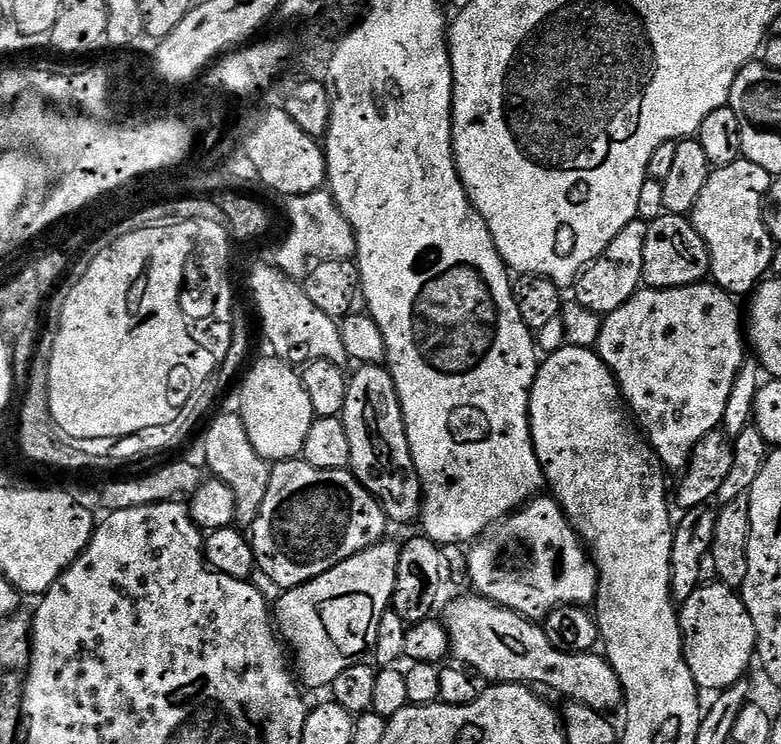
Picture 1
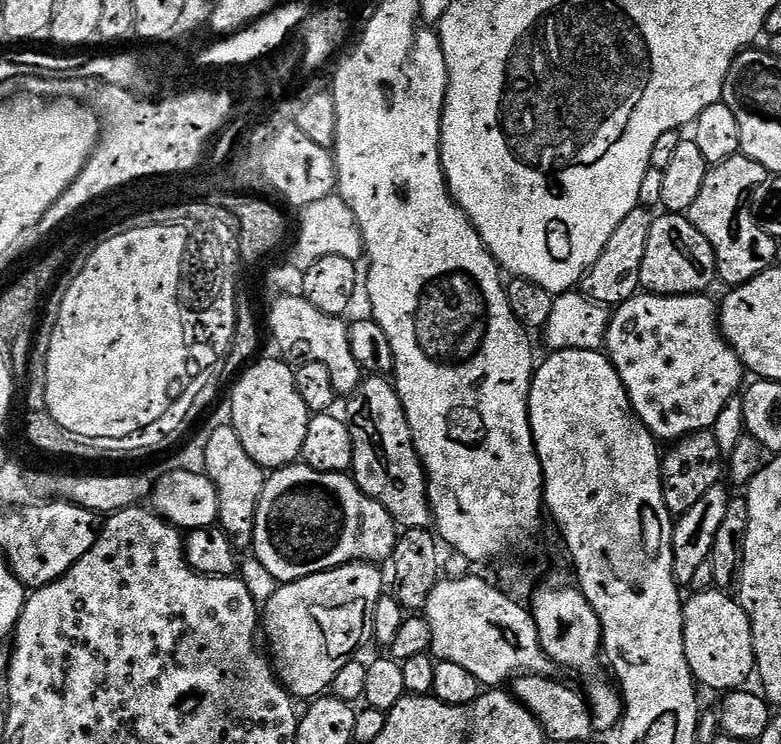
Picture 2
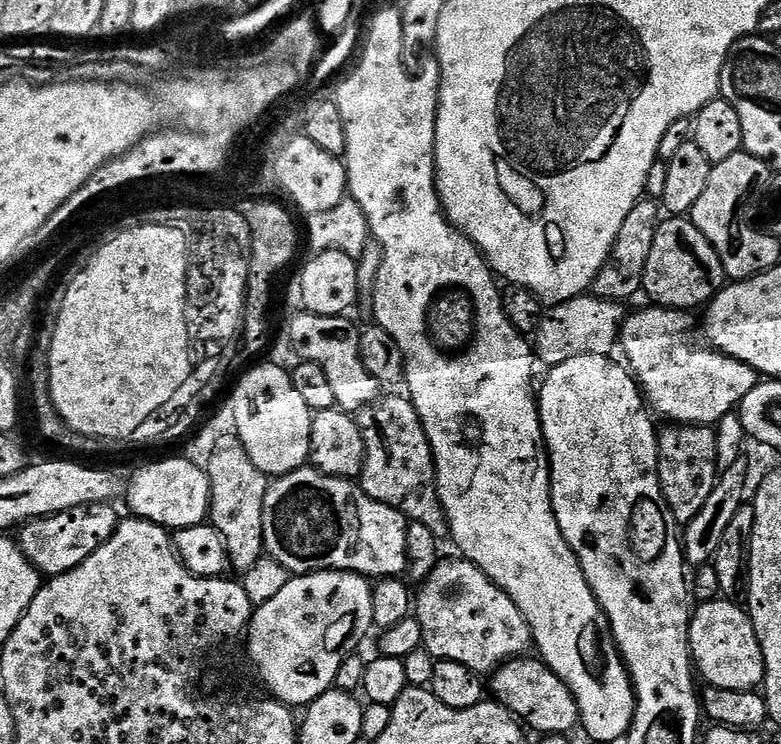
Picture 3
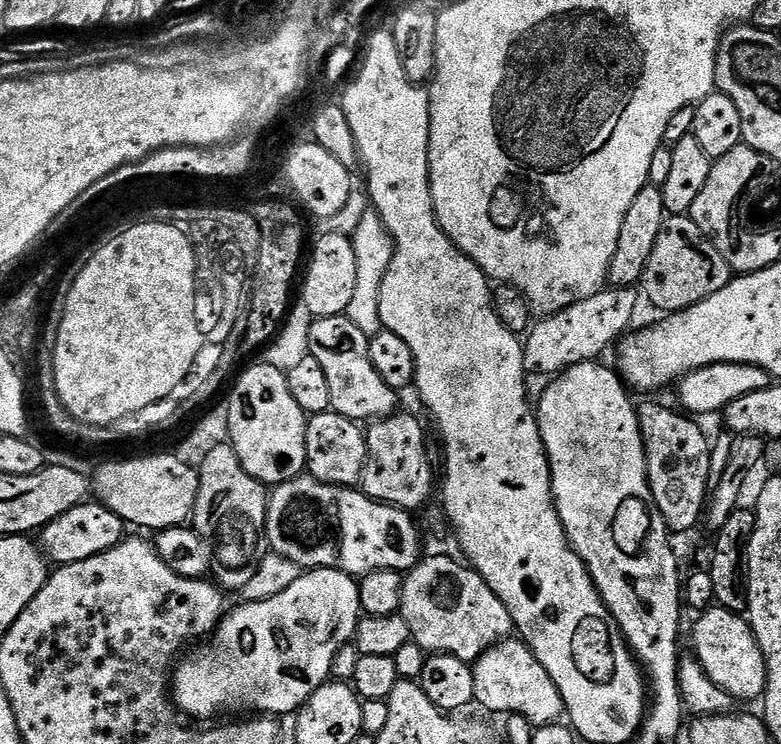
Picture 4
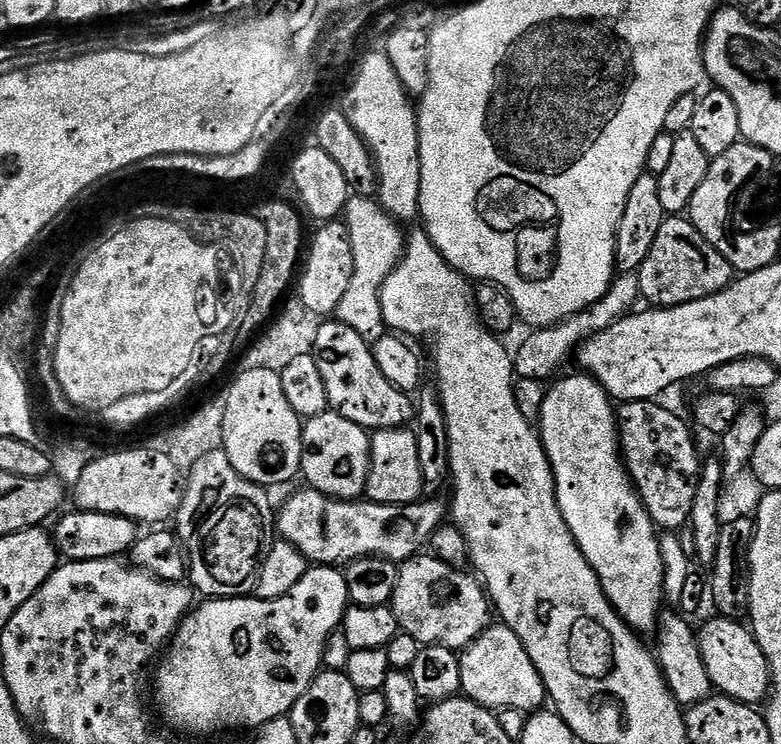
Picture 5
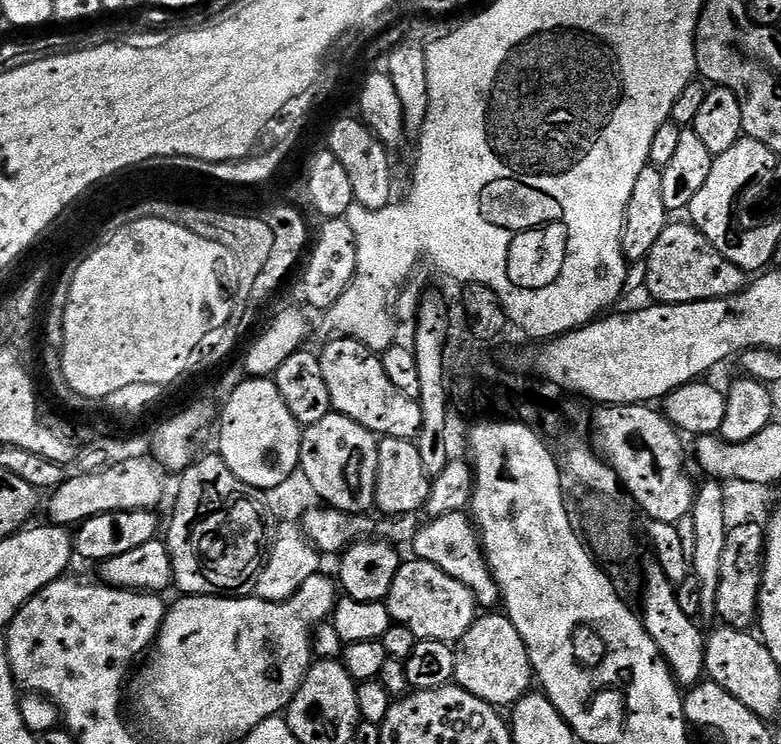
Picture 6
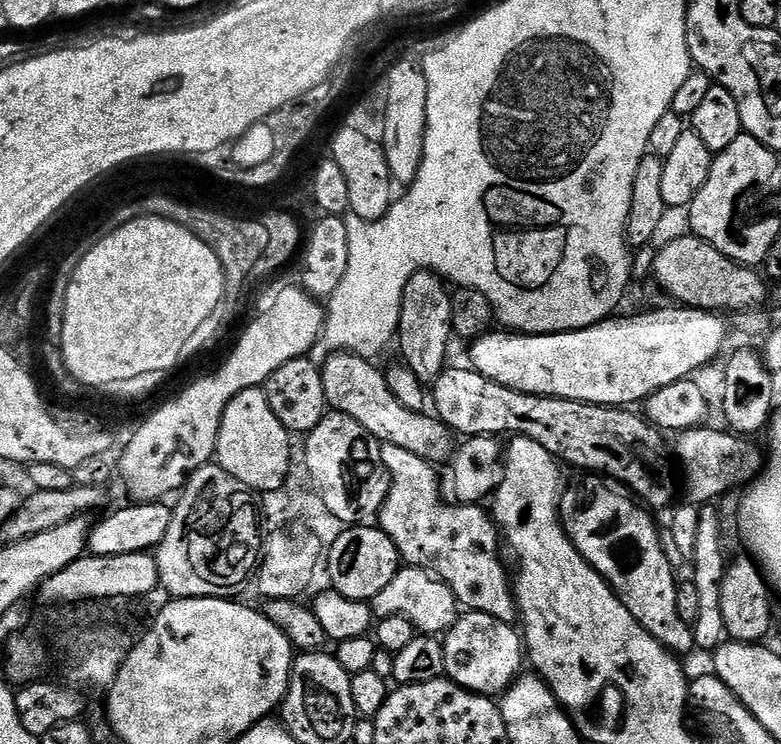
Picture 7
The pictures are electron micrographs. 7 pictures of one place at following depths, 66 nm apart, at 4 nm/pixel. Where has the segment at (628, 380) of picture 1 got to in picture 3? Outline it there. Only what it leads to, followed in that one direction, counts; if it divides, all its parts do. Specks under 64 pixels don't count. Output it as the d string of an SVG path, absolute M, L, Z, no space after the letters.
M648 306L652 308L644 308L641 312L636 312L627 317L623 323L623 328L620 330L619 347L624 347L623 359L626 361L627 367L630 369L633 376L636 377L636 383L640 386L640 391L651 411L657 417L665 416L668 422L676 426L715 426L720 423L720 419L729 415L733 410L739 409L742 398L746 398L746 394L750 394L750 390L754 390L754 386L758 382L758 374L750 366L746 366L742 362L738 362L734 358L724 356L721 352L716 351L711 346L703 346L692 344L692 324L688 321L689 313L679 308L662 308L659 306Z

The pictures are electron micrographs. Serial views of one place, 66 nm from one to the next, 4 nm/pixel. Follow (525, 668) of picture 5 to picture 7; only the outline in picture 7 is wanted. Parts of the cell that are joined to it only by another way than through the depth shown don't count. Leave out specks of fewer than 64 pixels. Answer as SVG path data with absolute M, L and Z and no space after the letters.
M468 610L457 615L452 627L442 636L444 676L471 692L499 697L521 675L520 667L526 664L526 645L521 633L512 627L507 620L481 612Z

